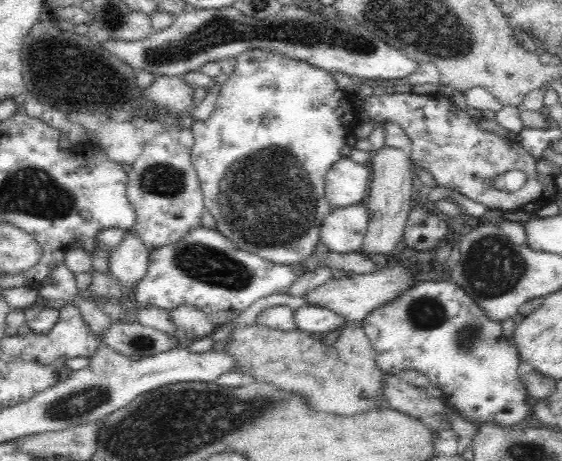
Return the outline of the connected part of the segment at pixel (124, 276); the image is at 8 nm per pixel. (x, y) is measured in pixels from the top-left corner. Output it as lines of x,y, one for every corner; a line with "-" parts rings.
130,228
125,231
122,243
108,255
109,270
123,287
136,287
146,275
150,252
142,240

